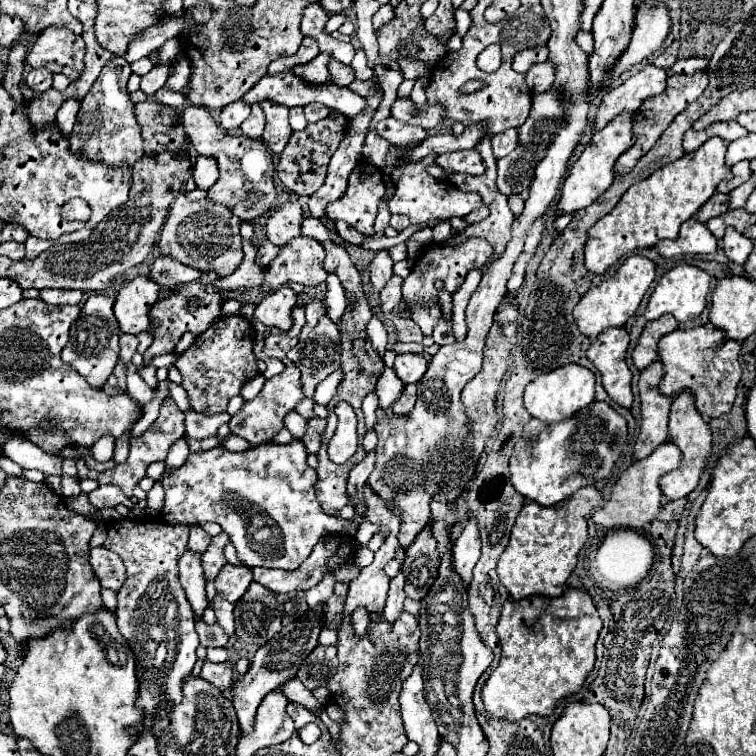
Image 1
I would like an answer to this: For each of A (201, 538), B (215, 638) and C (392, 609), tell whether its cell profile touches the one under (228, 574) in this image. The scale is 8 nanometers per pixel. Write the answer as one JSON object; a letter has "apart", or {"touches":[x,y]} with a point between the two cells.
{"A":"apart","B":"apart","C":"apart"}

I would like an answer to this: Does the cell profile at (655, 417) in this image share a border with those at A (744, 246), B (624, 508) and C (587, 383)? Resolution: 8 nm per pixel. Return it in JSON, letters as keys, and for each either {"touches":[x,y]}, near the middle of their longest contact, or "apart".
{"A":"apart","B":{"touches":[652,451]},"C":"apart"}

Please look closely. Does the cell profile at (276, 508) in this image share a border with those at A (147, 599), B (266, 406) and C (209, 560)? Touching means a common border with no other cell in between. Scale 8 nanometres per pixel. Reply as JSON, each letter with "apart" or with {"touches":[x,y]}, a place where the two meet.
{"A":{"touches":[174,524]},"B":{"touches":[261,443]},"C":{"touches":[227,534]}}

